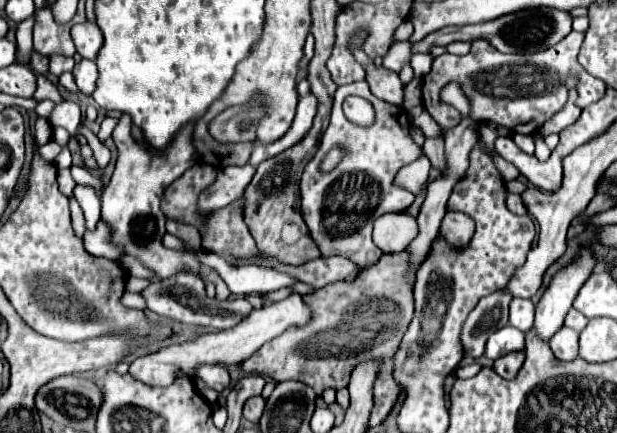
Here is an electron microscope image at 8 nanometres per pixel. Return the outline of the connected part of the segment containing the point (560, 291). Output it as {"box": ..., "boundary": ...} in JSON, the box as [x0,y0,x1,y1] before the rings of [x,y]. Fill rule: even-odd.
{"box":[532,249,596,341],"boundary":[[[582,249],[580,257],[572,265],[556,273],[536,305],[536,319],[532,331],[538,339],[550,341],[550,337],[564,325],[564,319],[572,309],[580,287],[590,277],[594,265],[596,259],[592,257],[592,253],[588,249]]]}

